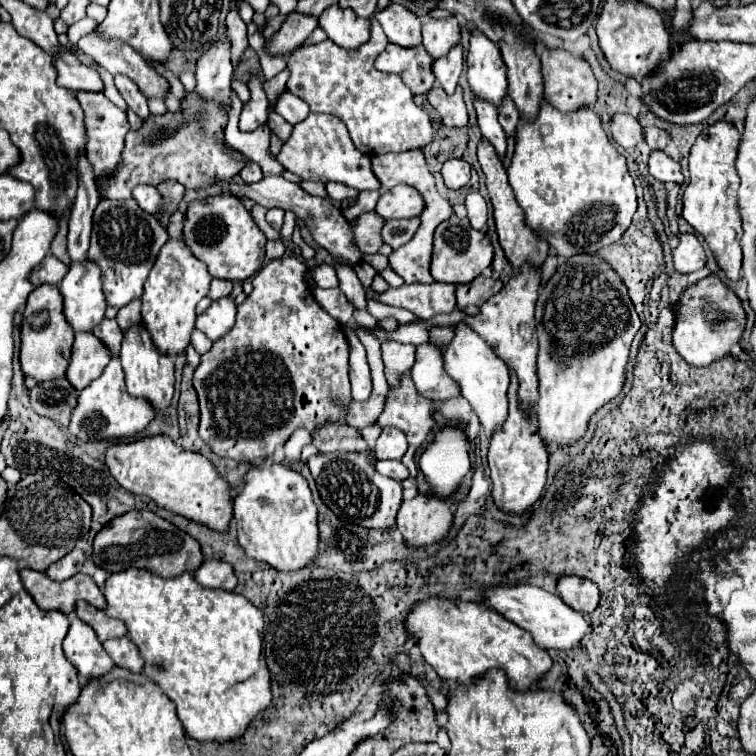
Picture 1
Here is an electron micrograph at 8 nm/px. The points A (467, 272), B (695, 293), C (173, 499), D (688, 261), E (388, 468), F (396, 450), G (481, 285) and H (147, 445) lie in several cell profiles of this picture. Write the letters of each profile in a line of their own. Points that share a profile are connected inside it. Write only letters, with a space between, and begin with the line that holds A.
A
B
C H
D
E
F
G

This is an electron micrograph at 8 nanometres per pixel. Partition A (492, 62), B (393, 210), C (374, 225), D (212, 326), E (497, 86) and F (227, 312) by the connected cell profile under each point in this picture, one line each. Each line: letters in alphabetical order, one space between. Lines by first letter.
A E
B
C
D F

